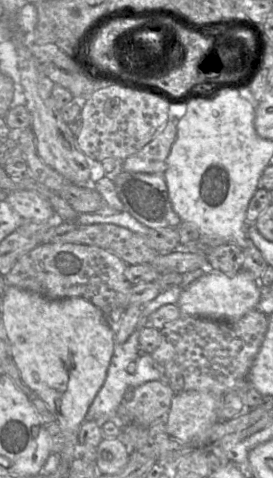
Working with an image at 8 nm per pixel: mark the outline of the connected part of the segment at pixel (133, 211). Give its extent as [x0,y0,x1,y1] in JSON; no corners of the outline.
[113,170,181,229]

